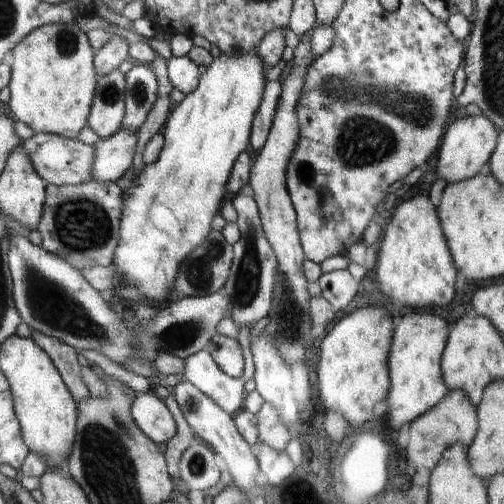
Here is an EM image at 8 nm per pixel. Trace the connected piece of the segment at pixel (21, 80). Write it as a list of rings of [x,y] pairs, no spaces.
[[[48,24],[38,27],[14,48],[14,80],[9,82],[10,101],[6,111],[15,121],[30,126],[35,133],[77,139],[89,122],[96,73],[92,46],[84,31],[74,24]]]

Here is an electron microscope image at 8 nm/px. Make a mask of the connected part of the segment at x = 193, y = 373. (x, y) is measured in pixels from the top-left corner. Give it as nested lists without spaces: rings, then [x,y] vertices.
[[[248,324],[248,326],[242,327],[238,336],[238,343],[240,343],[242,353],[244,354],[244,371],[240,378],[228,376],[223,370],[220,370],[220,367],[216,364],[210,352],[205,348],[190,355],[188,359],[184,359],[184,380],[190,382],[190,384],[194,384],[202,394],[210,396],[212,400],[216,401],[218,405],[221,405],[231,416],[234,416],[244,408],[246,395],[244,386],[248,380],[252,380],[255,373],[249,339],[254,325],[255,324]]]

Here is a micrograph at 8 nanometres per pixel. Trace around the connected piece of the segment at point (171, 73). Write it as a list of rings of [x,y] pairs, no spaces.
[[[187,56],[172,57],[167,60],[167,75],[174,89],[182,94],[197,90],[201,82],[198,64]]]

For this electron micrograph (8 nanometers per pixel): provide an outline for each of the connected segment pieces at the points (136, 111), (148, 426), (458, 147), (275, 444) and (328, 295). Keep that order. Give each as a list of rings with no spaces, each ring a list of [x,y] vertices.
[[[135,62],[126,76],[128,77],[128,94],[125,96],[123,128],[130,132],[137,132],[156,104],[157,75],[149,64]]]
[[[150,393],[138,394],[133,398],[132,415],[142,432],[158,445],[167,444],[177,435],[177,422],[172,420],[172,414],[162,400]]]
[[[484,115],[464,116],[458,118],[450,128],[446,129],[446,134],[442,137],[442,146],[438,156],[438,172],[446,182],[458,184],[464,180],[470,180],[478,176],[484,164],[488,164],[497,146],[497,136],[500,131],[497,125]]]
[[[265,402],[255,415],[258,422],[259,444],[266,444],[266,446],[274,448],[276,452],[285,450],[291,437],[284,426],[284,422],[280,420],[278,412],[274,410],[274,406]]]
[[[348,269],[322,273],[317,283],[321,295],[334,310],[344,310],[358,292],[358,283]]]

